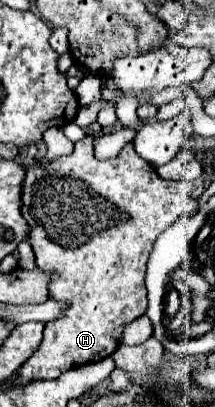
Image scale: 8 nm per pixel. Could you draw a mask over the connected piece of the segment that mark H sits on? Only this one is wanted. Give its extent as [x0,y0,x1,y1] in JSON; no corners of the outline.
[18,135,180,383]

